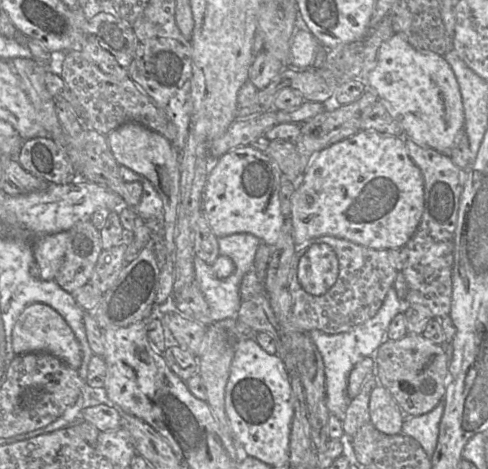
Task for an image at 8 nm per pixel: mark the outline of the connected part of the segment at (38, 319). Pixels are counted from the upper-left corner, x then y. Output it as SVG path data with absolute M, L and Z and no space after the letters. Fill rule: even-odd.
M31 303L22 311L12 331L12 347L15 355L48 352L75 370L82 363L81 347L74 332L58 312L42 303Z

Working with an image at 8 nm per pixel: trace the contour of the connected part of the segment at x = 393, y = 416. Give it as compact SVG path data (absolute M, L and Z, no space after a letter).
M381 384L371 391L369 402L370 423L380 432L388 435L400 434L405 414Z

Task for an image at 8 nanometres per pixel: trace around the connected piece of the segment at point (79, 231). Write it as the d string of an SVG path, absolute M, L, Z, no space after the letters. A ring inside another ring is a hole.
M90 220L77 222L68 234L64 259L54 281L73 293L89 282L103 248L100 231Z

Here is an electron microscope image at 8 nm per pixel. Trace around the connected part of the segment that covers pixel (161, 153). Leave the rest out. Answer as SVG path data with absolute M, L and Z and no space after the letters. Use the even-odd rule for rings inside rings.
M127 122L119 126L111 131L106 138L111 153L118 165L127 167L148 179L162 200L163 229L161 232L165 239L167 253L165 263L159 272L155 307L167 307L173 294L174 282L176 253L175 226L177 220L177 205L180 198L179 154L174 150L172 143L162 135L134 122Z

